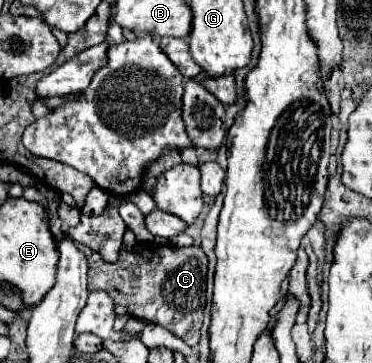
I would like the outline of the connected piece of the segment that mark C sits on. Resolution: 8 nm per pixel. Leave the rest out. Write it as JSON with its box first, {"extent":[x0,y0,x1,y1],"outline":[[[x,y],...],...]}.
{"extent":[80,243,208,347],"outline":[[[136,243],[134,247],[122,247],[118,261],[102,261],[100,253],[80,245],[80,251],[88,257],[88,289],[106,291],[114,305],[126,307],[128,315],[158,323],[164,329],[182,337],[190,347],[198,347],[200,327],[206,307],[206,267],[208,259],[198,245],[174,247]]]}

